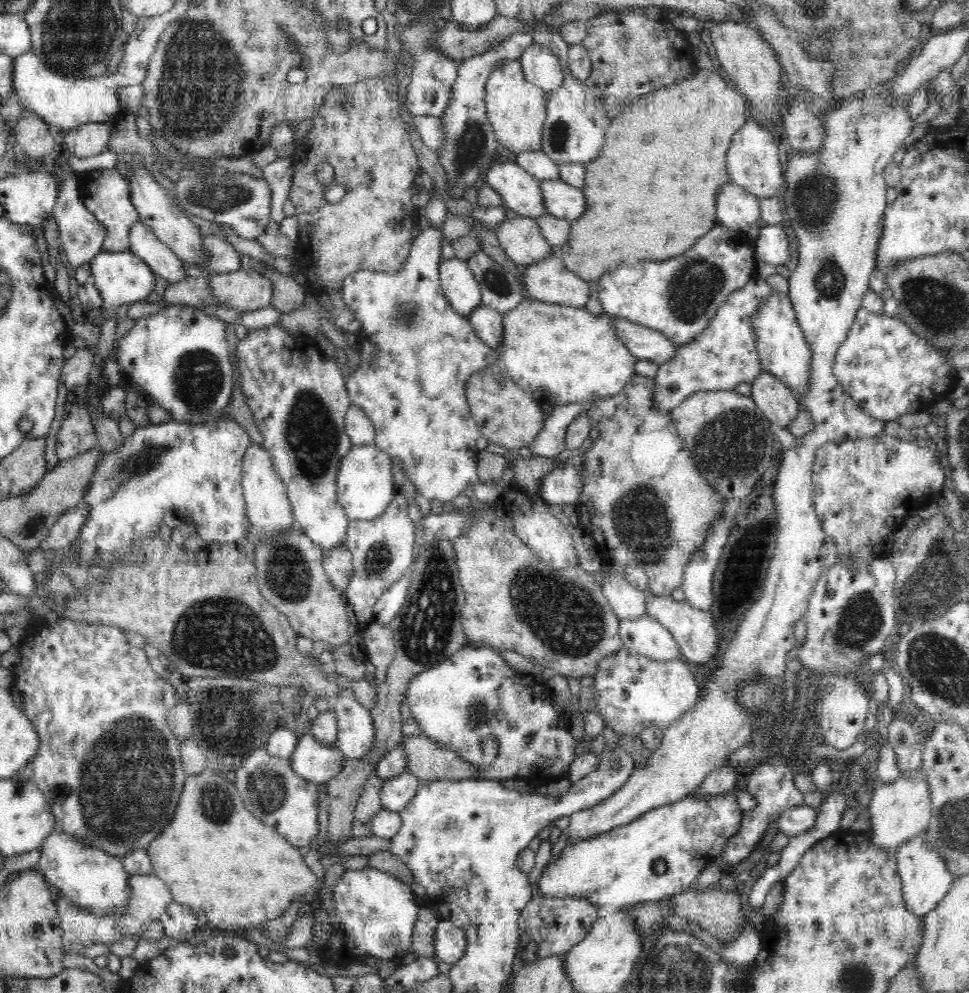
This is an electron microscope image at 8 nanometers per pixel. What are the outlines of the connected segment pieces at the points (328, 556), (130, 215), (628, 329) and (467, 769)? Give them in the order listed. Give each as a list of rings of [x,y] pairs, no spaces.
[[[344,543],[323,551],[322,566],[332,586],[340,592],[346,590],[352,578],[353,564],[352,553]]]
[[[106,168],[83,172],[79,188],[84,206],[94,214],[100,225],[106,230],[104,251],[121,252],[129,251],[129,237],[131,229],[140,221],[140,215],[136,207],[132,205],[130,196],[130,181],[126,179],[124,172],[117,169]]]
[[[618,316],[610,317],[614,321],[616,336],[638,359],[645,359],[660,366],[676,356],[678,345],[672,343],[664,333]]]
[[[404,736],[401,741],[403,750],[408,757],[406,772],[414,774],[423,784],[428,784],[434,780],[480,780],[476,767],[462,760],[450,749],[438,744],[436,741],[426,736]]]

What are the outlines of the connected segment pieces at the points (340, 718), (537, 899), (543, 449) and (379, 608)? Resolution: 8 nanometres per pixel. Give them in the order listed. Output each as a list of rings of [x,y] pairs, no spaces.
[[[344,689],[334,702],[337,719],[337,748],[349,760],[364,758],[375,748],[374,720],[355,697],[353,691]]]
[[[534,893],[519,918],[520,940],[516,956],[527,965],[552,955],[567,954],[575,944],[584,940],[597,918],[598,907],[582,896],[550,898]]]
[[[570,403],[554,406],[547,416],[542,430],[529,444],[532,455],[544,458],[555,458],[566,449],[566,435],[568,425],[582,412],[587,410],[586,404]]]
[[[412,562],[402,578],[391,584],[374,604],[374,618],[378,623],[388,625],[405,603],[409,586],[413,580],[414,569]]]

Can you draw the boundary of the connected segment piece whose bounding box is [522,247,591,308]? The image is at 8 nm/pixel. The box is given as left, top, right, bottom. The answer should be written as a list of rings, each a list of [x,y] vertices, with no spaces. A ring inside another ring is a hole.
[[[559,247],[549,258],[526,267],[522,280],[529,299],[580,308],[589,301],[589,282],[568,270]]]

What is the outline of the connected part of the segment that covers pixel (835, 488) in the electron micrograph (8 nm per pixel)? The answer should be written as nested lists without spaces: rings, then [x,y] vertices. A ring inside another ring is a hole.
[[[882,433],[872,438],[824,443],[815,454],[811,487],[815,513],[824,532],[834,539],[838,557],[852,558],[862,548],[868,548],[872,552],[872,546],[876,548],[892,540],[899,529],[894,526],[896,504],[902,504],[904,510],[908,508],[904,506],[904,500],[906,504],[914,504],[920,502],[920,496],[928,496],[928,492],[940,494],[944,480],[944,468],[940,466],[931,448],[918,447],[913,442]]]

